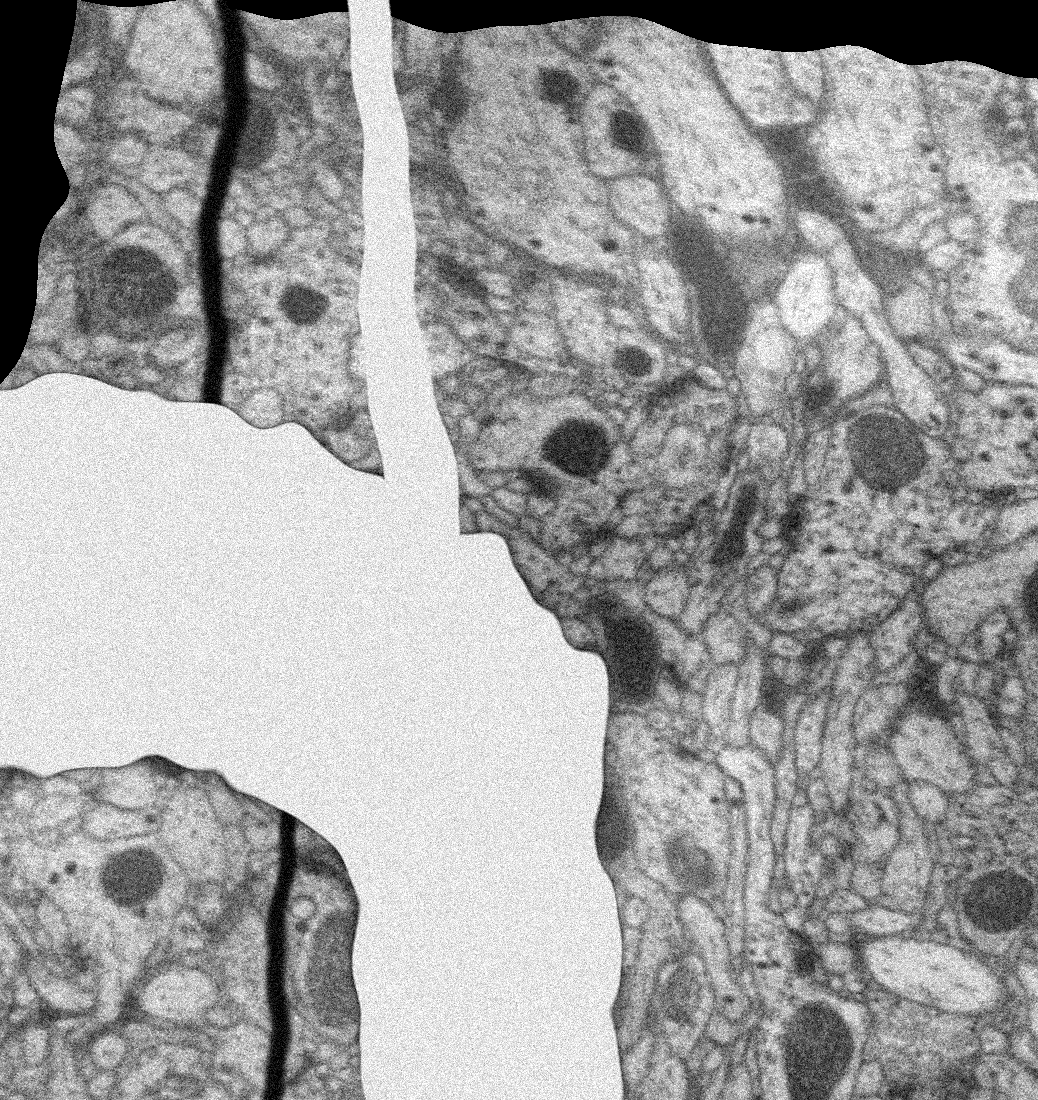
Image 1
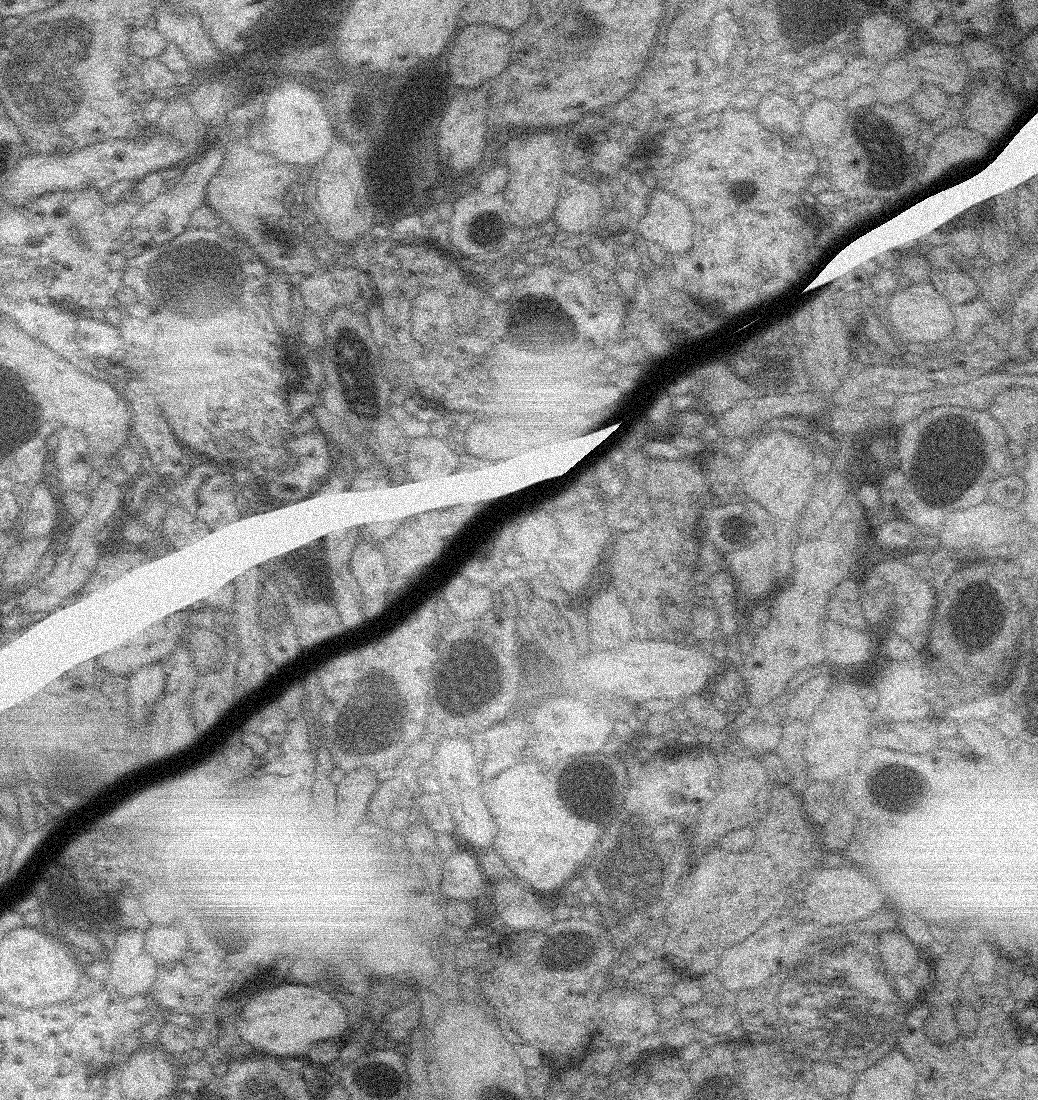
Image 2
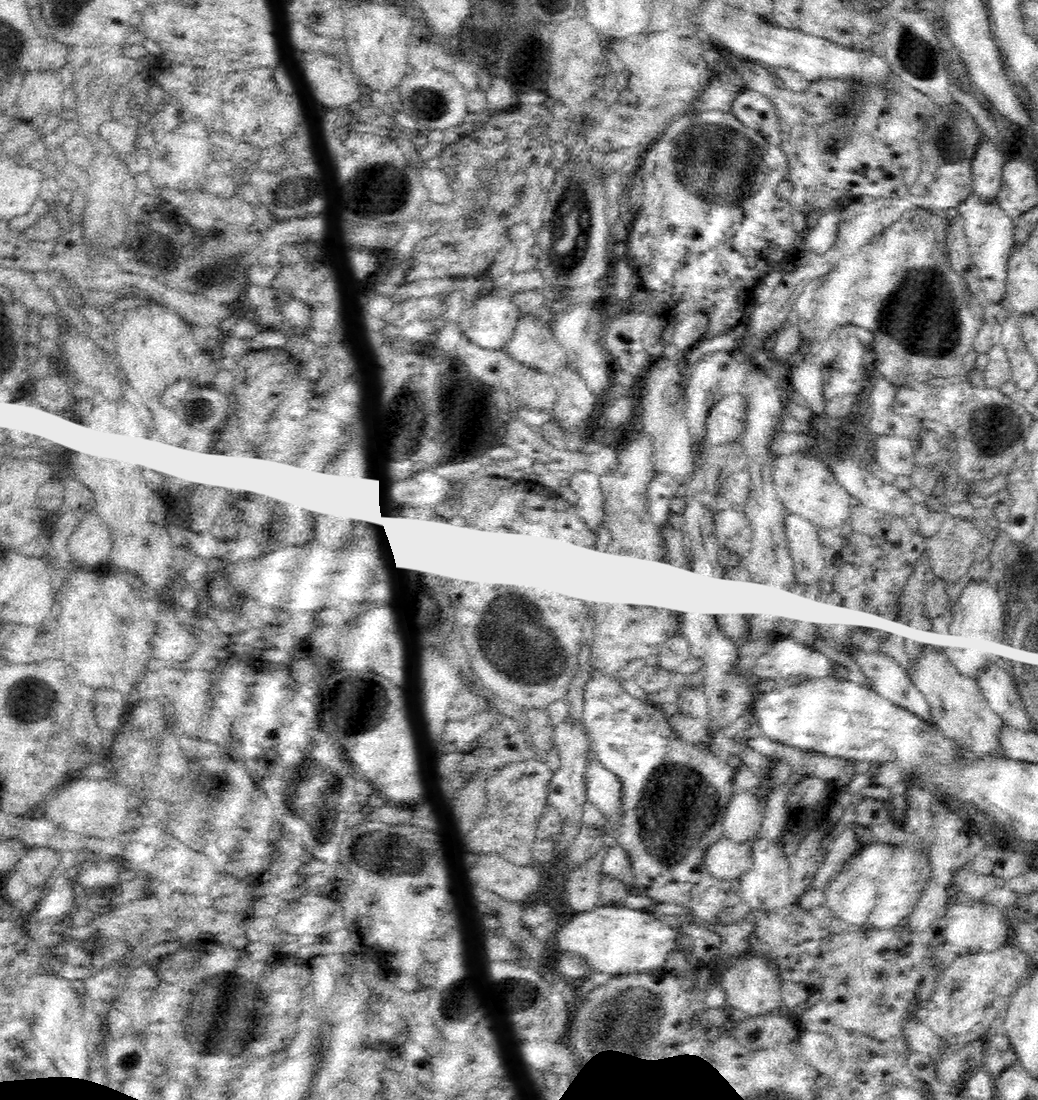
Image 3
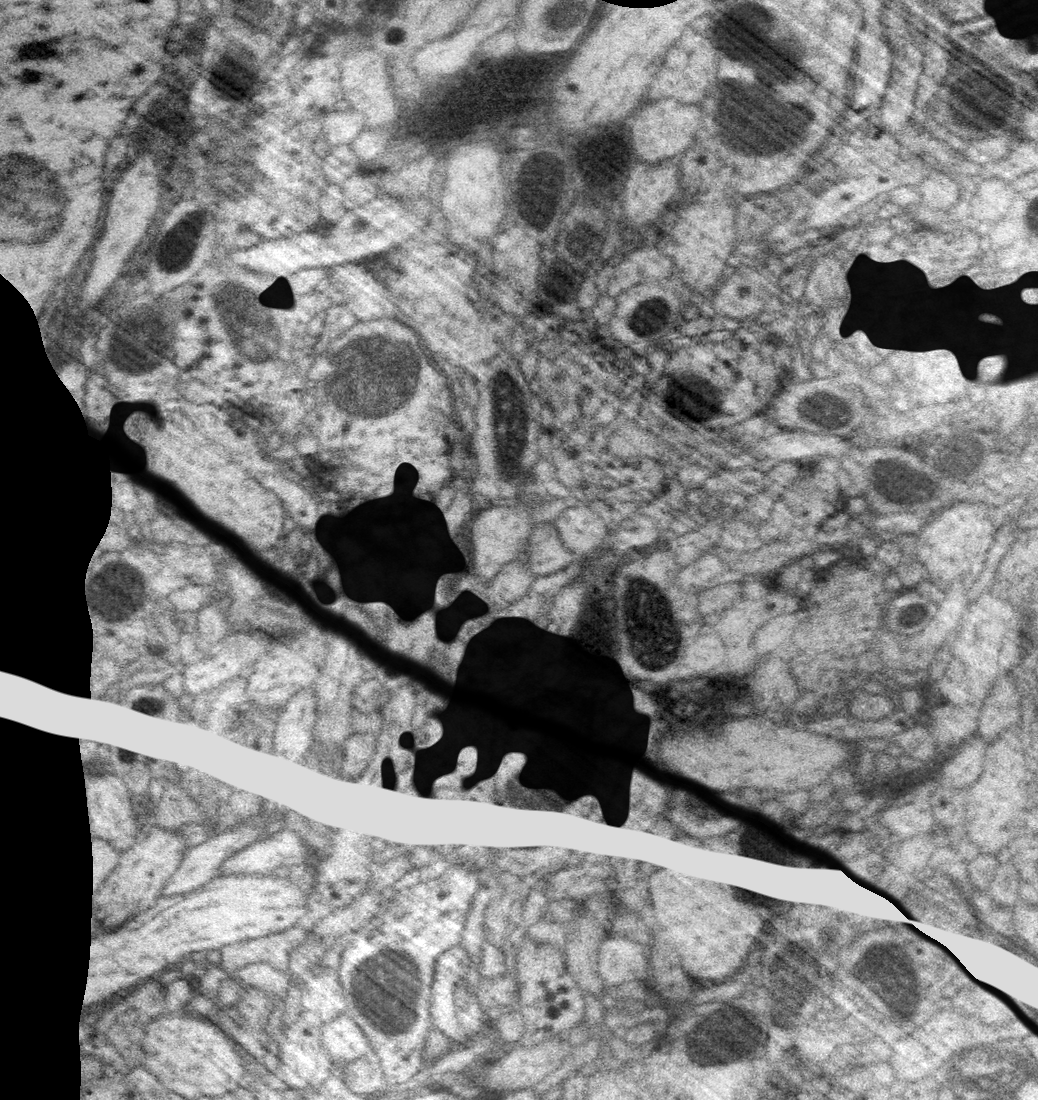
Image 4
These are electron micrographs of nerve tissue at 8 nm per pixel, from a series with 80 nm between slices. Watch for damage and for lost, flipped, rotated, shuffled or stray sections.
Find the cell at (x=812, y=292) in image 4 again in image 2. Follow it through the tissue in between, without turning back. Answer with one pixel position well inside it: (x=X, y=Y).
(x=669, y=220)

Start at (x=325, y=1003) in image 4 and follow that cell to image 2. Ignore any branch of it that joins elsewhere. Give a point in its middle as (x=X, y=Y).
(x=159, y=903)

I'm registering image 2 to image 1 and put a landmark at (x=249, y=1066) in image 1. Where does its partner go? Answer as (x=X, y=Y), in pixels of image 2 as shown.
(x=768, y=966)

